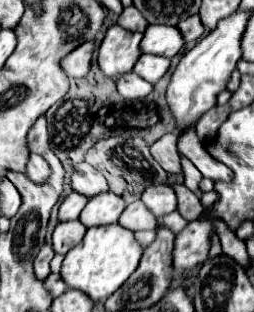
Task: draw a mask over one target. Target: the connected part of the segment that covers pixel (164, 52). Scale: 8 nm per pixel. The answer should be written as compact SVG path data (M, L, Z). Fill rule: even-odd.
M151 24L147 26L143 34L143 48L145 54L159 54L159 56L175 56L183 46L183 38L175 26L157 26Z

